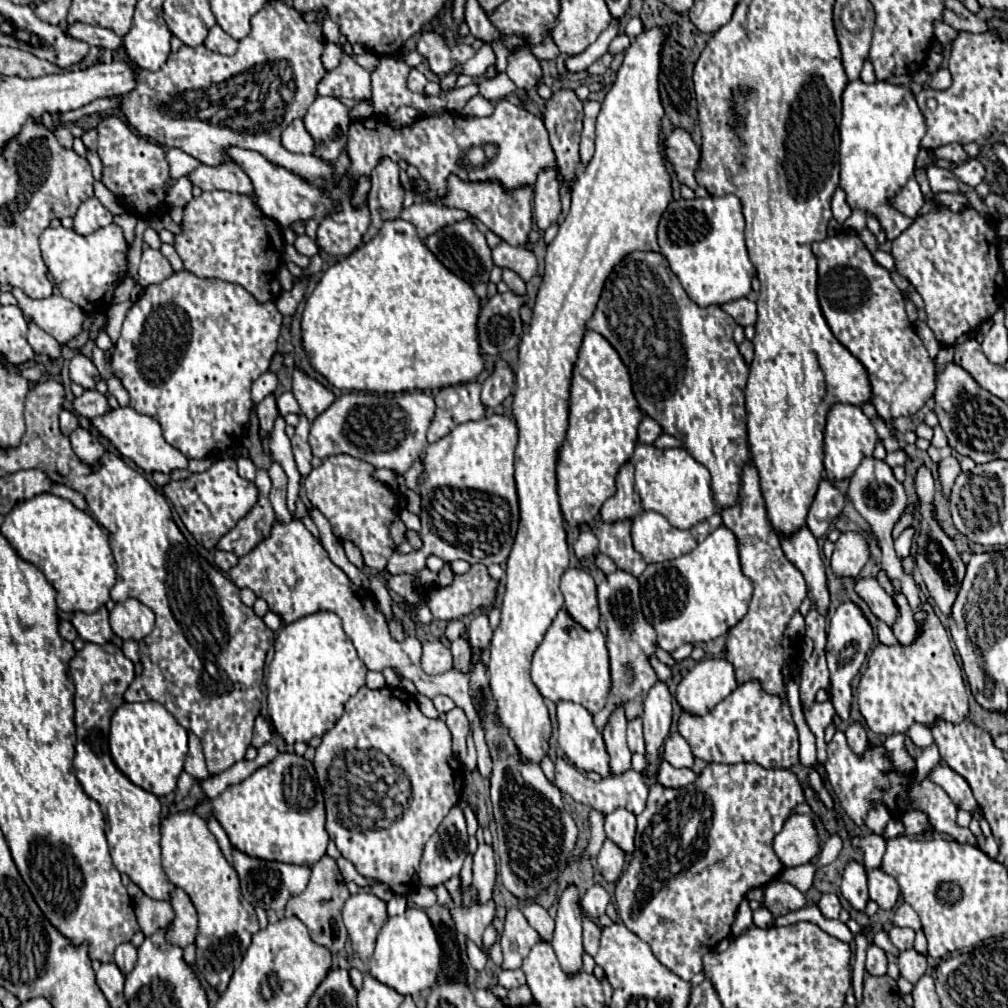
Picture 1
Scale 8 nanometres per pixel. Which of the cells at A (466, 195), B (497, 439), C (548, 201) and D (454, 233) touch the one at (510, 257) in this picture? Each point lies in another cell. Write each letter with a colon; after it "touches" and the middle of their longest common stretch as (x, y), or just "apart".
A: touches (516, 246)
B: apart
C: apart
D: touches (492, 258)

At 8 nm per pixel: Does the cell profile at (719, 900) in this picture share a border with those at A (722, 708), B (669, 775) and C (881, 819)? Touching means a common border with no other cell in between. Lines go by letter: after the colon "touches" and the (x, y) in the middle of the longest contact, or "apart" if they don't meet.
A: touches (749, 761)
B: touches (680, 786)
C: apart

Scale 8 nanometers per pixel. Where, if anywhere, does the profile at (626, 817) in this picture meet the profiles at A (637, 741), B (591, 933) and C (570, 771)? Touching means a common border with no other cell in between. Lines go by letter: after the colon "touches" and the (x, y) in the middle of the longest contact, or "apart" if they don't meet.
A: apart
B: apart
C: touches (624, 809)

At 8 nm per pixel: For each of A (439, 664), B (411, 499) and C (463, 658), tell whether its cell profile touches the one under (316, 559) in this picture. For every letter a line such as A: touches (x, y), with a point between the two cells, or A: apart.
A: touches (424, 669)
B: apart
C: touches (460, 671)

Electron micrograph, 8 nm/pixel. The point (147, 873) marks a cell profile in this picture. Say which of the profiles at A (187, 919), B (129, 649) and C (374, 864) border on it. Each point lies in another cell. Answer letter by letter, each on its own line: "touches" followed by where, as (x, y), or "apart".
A: touches (169, 891)
B: touches (129, 660)
C: apart

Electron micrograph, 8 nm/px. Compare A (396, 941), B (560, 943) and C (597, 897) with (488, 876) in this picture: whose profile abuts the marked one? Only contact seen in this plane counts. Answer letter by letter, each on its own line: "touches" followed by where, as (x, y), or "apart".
A: apart
B: apart
C: apart

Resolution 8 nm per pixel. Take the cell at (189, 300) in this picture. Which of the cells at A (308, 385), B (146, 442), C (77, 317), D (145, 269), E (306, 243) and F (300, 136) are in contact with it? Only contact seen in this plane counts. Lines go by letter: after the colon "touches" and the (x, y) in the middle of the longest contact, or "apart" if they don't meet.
A: apart
B: touches (161, 431)
C: apart
D: touches (158, 282)
E: apart
F: apart

